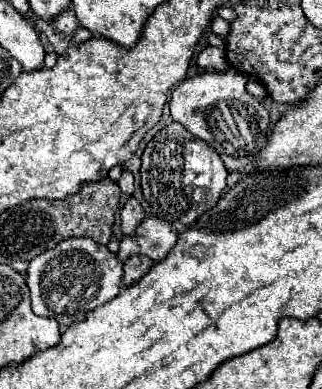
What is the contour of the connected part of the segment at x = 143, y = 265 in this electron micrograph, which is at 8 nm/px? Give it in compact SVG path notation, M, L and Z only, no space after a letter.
M131 257L131 259L127 259L125 265L123 265L123 269L125 269L123 285L125 285L125 287L133 285L133 283L139 281L151 267L153 267L153 261L147 259L147 257Z

